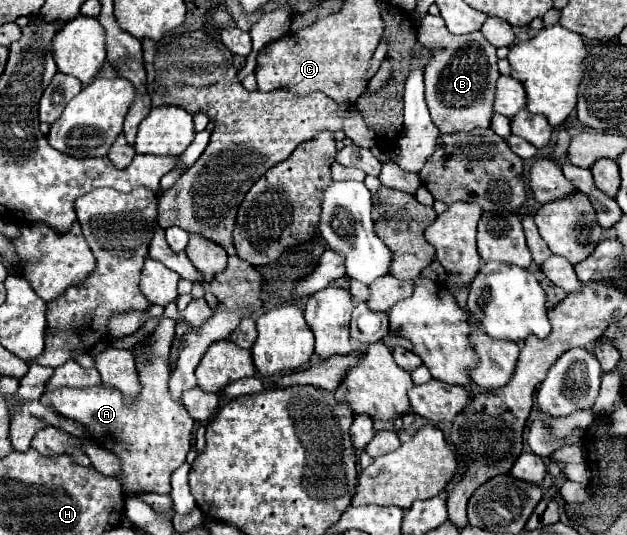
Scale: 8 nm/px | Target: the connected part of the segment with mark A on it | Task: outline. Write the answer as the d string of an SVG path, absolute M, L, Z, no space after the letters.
M161 318L157 328L151 332L147 346L135 346L135 366L139 374L141 392L127 402L117 388L97 384L91 388L57 388L47 390L41 396L45 406L55 408L63 418L81 424L89 432L89 442L113 452L121 460L121 474L117 480L123 484L127 494L169 494L169 476L177 470L189 452L191 432L195 420L189 416L185 406L169 396L169 350L175 338L175 320Z

